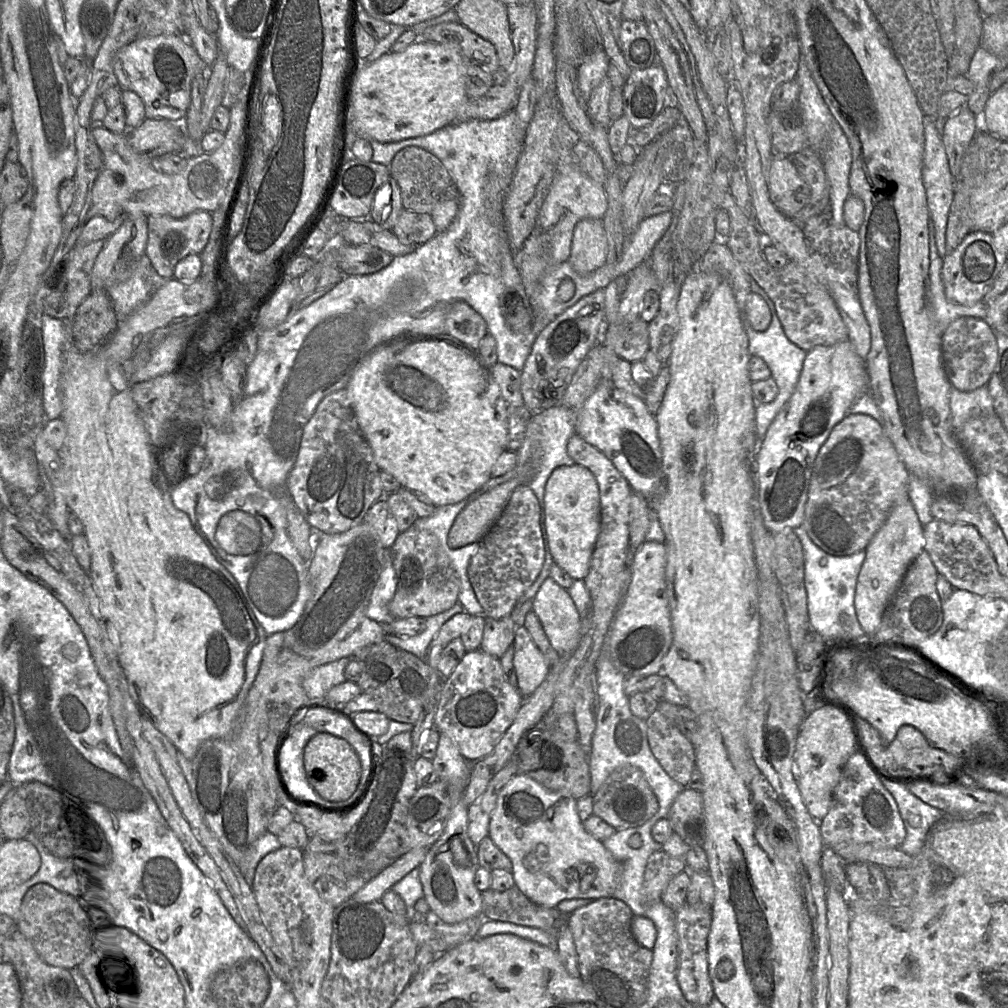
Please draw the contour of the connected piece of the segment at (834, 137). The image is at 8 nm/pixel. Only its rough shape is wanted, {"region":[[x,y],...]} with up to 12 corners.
{"region":[[802,54],[795,80],[809,146],[830,186],[829,224],[845,225],[851,147]]}

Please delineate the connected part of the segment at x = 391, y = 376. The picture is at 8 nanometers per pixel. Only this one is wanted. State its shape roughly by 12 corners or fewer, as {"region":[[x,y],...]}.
{"region":[[447,334],[345,389],[379,469],[436,507],[492,477],[508,404]]}

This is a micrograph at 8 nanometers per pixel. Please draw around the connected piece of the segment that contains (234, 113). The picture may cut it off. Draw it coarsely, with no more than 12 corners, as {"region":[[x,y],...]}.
{"region":[[245,104],[215,151],[173,175],[126,133],[91,133],[92,205],[127,215],[214,212],[239,167]]}

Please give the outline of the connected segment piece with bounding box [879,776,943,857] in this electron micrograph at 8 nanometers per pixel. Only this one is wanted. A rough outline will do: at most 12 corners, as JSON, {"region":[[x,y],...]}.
{"region":[[879,776],[894,798],[906,835],[899,846],[917,856],[943,812],[905,784]]}

